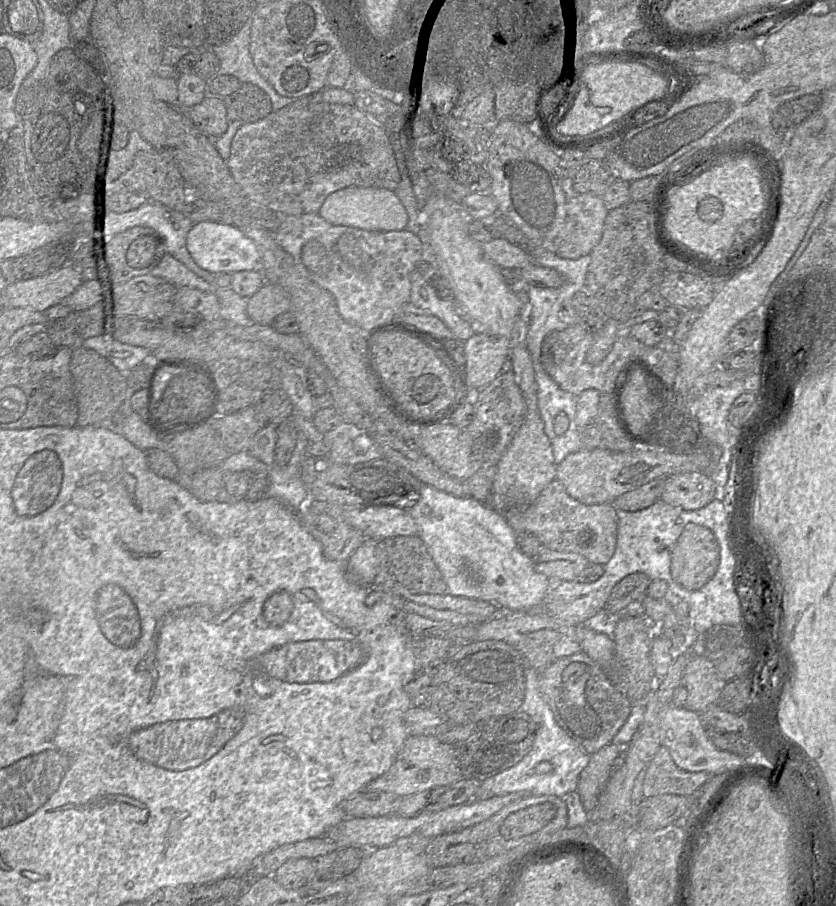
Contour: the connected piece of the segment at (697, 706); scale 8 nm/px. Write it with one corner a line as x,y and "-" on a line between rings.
691,656
683,675
683,685
687,689
685,707
697,713
703,713
709,707
717,706
724,682
718,675
715,663
703,656

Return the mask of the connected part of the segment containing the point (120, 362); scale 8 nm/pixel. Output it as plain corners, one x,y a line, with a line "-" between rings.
102,335
85,340
81,348
97,352
109,360
120,372
128,373
143,361
151,361
149,349
122,343
111,335

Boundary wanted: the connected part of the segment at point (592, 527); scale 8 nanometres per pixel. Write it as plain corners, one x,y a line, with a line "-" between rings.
556,478
538,498
521,511
501,513
516,532
529,532
538,537
544,548
573,552
584,556
591,564
605,565
614,554
618,518
613,503
586,505
572,498

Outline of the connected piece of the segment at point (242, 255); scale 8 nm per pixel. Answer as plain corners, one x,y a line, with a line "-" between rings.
214,221
195,223
187,234
186,247
197,265
210,273
259,269
259,253
255,243
236,226

